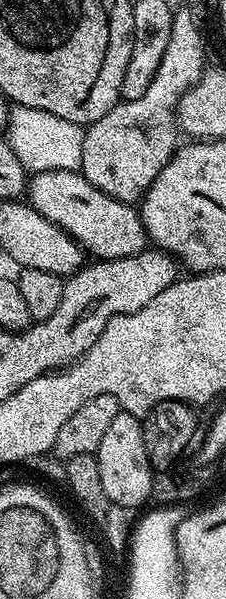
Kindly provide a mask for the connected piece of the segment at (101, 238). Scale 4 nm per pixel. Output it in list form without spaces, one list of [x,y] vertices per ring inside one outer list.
[[[45,170],[28,179],[26,199],[49,222],[61,226],[83,248],[88,257],[100,260],[129,258],[148,247],[147,231],[138,207],[121,202],[90,184],[82,171]]]

